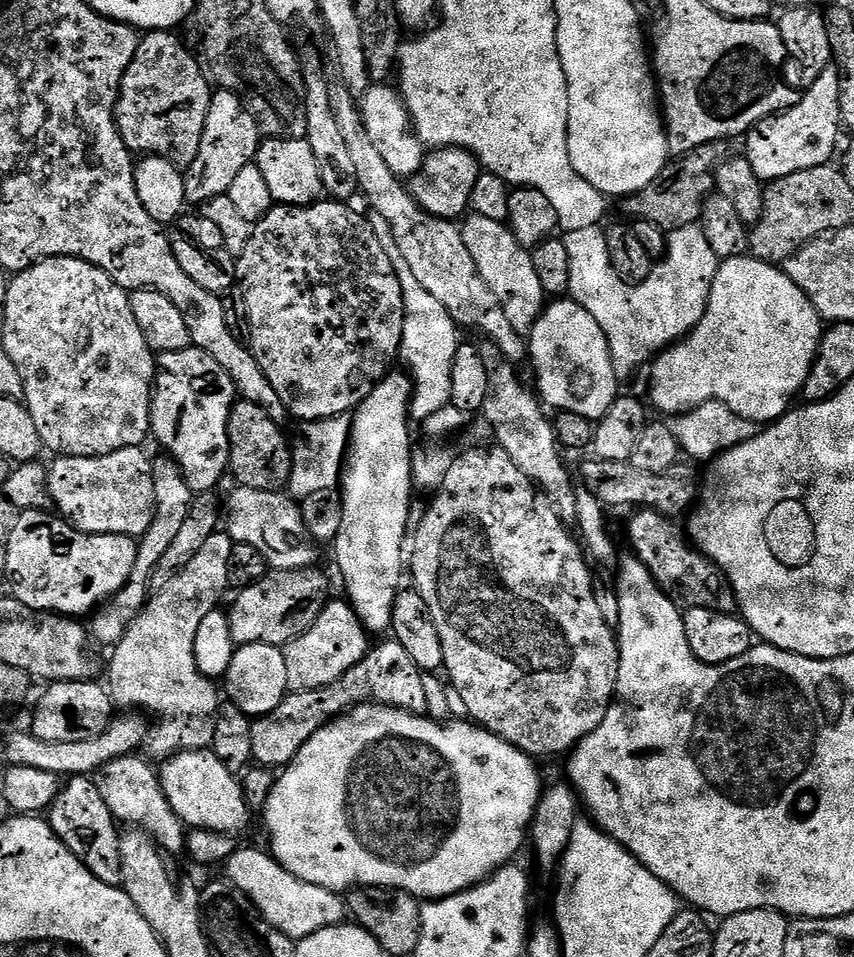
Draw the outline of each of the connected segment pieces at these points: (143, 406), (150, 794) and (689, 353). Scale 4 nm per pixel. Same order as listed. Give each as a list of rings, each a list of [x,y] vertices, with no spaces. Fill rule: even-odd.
[[[52,256],[52,257],[51,257],[51,258],[49,258],[49,260],[43,260],[43,261],[42,261],[42,262],[38,262],[38,263],[37,263],[37,264],[36,264],[36,265],[35,265],[35,266],[33,266],[33,268],[27,268],[27,270],[26,270],[26,271],[25,271],[25,272],[17,272],[17,273],[15,273],[15,275],[13,275],[13,276],[12,276],[12,277],[11,277],[11,279],[9,279],[9,282],[8,282],[8,293],[7,293],[7,294],[6,294],[6,326],[5,326],[5,327],[4,327],[4,328],[3,328],[3,329],[2,329],[2,336],[4,336],[4,344],[2,344],[2,350],[3,350],[3,352],[4,352],[4,353],[5,353],[5,354],[6,354],[6,355],[8,355],[8,357],[9,357],[9,358],[10,358],[10,362],[14,362],[14,366],[18,366],[18,374],[22,374],[22,386],[23,386],[23,387],[24,387],[24,398],[23,398],[23,403],[25,403],[25,404],[27,404],[27,405],[28,405],[28,409],[29,409],[29,410],[30,410],[30,418],[34,418],[34,426],[38,426],[38,434],[39,434],[39,435],[40,435],[40,437],[41,437],[41,438],[42,438],[42,442],[43,442],[43,443],[44,443],[44,447],[45,447],[45,449],[47,449],[47,451],[48,451],[48,452],[49,452],[49,453],[50,453],[50,452],[51,452],[51,451],[52,451],[52,454],[55,454],[55,455],[56,455],[56,456],[105,456],[105,455],[106,455],[106,454],[114,454],[114,453],[115,453],[115,452],[117,452],[117,451],[118,451],[118,450],[122,450],[122,449],[123,449],[123,448],[138,448],[138,447],[141,447],[141,445],[143,445],[143,444],[144,444],[144,443],[145,443],[145,442],[144,442],[144,441],[143,441],[143,440],[144,440],[144,439],[146,439],[146,438],[147,438],[147,439],[149,439],[149,436],[150,436],[150,433],[151,433],[151,431],[152,431],[152,393],[153,393],[153,391],[154,391],[154,385],[155,385],[155,382],[156,382],[156,366],[157,366],[157,363],[158,363],[158,360],[157,360],[157,357],[156,357],[156,356],[155,356],[155,355],[154,355],[154,353],[153,353],[153,350],[152,350],[152,347],[151,347],[151,346],[149,346],[149,344],[148,344],[148,343],[147,343],[147,342],[146,342],[146,338],[142,338],[142,330],[138,330],[138,322],[134,322],[134,310],[130,310],[130,302],[129,302],[129,301],[128,301],[128,297],[129,297],[129,293],[128,293],[128,292],[127,292],[127,291],[126,291],[126,289],[125,289],[125,288],[123,288],[123,287],[122,287],[122,286],[118,286],[118,282],[114,282],[114,278],[110,278],[110,274],[106,274],[106,273],[105,273],[105,272],[103,272],[103,271],[102,271],[102,270],[101,270],[101,268],[99,268],[99,267],[98,267],[98,266],[94,266],[94,265],[93,265],[93,264],[91,264],[91,263],[90,263],[90,262],[86,262],[86,261],[85,261],[85,260],[79,260],[79,259],[78,259],[78,258],[74,258],[74,257],[73,257],[73,256]]]
[[[139,755],[123,756],[107,763],[93,775],[93,780],[115,819],[147,832],[165,852],[180,853],[187,847],[186,826],[181,822],[162,790],[157,769]]]
[[[751,254],[729,256],[716,272],[708,309],[700,324],[685,339],[677,340],[651,361],[652,381],[648,384],[651,407],[675,418],[717,400],[753,424],[767,426],[786,415],[793,407],[792,399],[803,393],[804,384],[820,355],[825,331],[825,321],[820,319],[815,304],[785,274],[783,267],[758,260]]]

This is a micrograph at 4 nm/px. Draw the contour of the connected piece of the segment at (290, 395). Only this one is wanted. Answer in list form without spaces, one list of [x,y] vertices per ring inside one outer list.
[[[331,198],[321,199],[306,208],[289,208],[287,206],[274,206],[253,227],[252,237],[246,250],[239,253],[236,261],[236,271],[242,274],[238,280],[238,291],[244,296],[246,314],[250,322],[252,335],[252,357],[262,366],[262,374],[270,378],[270,386],[278,390],[278,398],[289,410],[293,417],[297,416],[300,422],[314,420],[329,420],[335,416],[349,415],[359,408],[360,403],[370,398],[372,391],[384,381],[389,372],[393,371],[395,360],[400,356],[402,334],[404,333],[404,284],[392,265],[394,256],[391,251],[384,249],[378,233],[372,229],[372,224],[364,216],[359,216],[354,209],[348,208],[347,203],[337,202]]]

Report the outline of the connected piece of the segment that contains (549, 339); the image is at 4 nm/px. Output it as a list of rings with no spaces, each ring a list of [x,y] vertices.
[[[556,298],[547,305],[530,333],[530,356],[531,352],[540,379],[538,395],[549,409],[582,414],[582,418],[598,422],[621,395],[618,369],[602,326],[594,322],[590,310],[571,298]]]

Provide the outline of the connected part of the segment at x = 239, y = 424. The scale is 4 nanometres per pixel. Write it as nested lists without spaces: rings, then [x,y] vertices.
[[[241,399],[232,405],[230,422],[228,423],[228,437],[232,445],[230,446],[230,476],[236,479],[235,483],[242,488],[253,488],[254,490],[270,490],[271,492],[281,491],[287,485],[292,476],[292,449],[290,440],[284,437],[284,432],[279,423],[262,410],[254,402]]]

